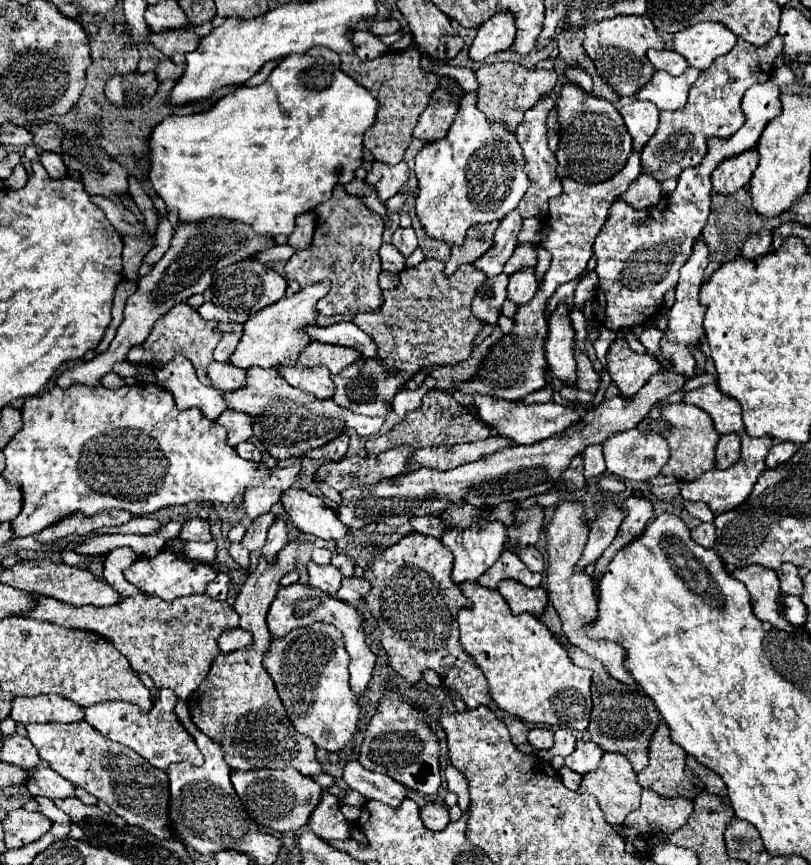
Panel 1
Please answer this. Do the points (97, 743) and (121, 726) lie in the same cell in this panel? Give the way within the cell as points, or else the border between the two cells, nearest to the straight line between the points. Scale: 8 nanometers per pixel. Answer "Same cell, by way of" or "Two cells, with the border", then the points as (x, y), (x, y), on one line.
Two cells, with the border (84, 721), (93, 726), (95, 730), (99, 730), (107, 738), (113, 740), (113, 742), (129, 746), (129, 748), (132, 748), (137, 754), (145, 758)

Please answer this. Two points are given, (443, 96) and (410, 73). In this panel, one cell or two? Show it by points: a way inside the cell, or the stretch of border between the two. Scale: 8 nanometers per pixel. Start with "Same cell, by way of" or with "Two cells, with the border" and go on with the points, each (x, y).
Two cells, with the border (414, 138), (413, 130), (415, 129), (417, 122), (419, 121), (419, 116), (425, 111), (425, 108), (429, 103), (431, 94), (439, 87), (440, 78)

